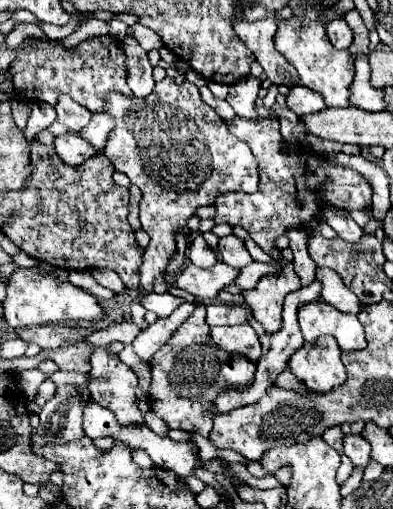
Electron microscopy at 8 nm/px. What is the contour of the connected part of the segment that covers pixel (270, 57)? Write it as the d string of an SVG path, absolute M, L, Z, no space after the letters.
M262 18L258 22L236 22L234 32L240 40L254 52L258 64L264 68L264 74L272 80L272 84L280 86L296 86L299 75L292 64L274 48L274 32L276 18Z

